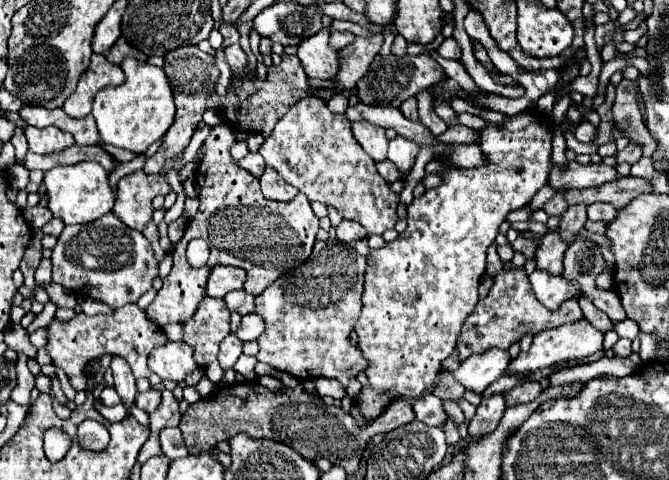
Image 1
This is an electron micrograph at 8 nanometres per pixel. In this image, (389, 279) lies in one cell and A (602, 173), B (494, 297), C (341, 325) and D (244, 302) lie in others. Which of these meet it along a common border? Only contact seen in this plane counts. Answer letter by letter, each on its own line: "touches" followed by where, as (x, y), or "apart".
A: touches (549, 174)
B: touches (463, 322)
C: touches (362, 294)
D: apart

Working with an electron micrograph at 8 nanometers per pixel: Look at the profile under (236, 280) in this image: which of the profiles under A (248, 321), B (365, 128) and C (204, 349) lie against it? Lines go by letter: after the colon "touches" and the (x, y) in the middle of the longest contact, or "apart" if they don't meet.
A: apart
B: apart
C: touches (214, 297)

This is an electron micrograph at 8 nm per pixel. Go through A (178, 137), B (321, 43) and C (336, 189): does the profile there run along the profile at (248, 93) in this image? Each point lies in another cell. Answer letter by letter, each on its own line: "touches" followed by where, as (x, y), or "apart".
A: touches (205, 99)
B: touches (301, 66)
C: touches (287, 112)

